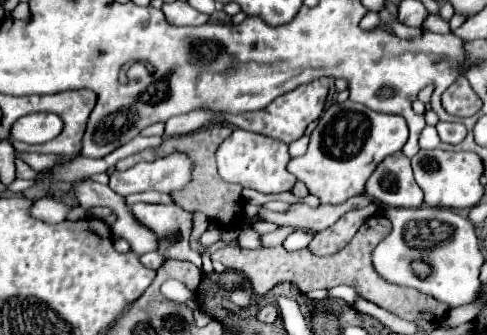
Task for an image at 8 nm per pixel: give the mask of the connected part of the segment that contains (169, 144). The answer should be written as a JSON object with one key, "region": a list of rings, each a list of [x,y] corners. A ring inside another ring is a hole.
{"region":[[[214,124],[206,130],[198,130],[194,134],[188,134],[188,136],[174,136],[174,138],[168,138],[162,142],[162,146],[154,148],[154,150],[142,150],[138,154],[132,154],[130,160],[156,160],[156,158],[162,158],[162,156],[168,156],[172,152],[182,152],[186,154],[192,162],[194,162],[194,178],[190,180],[190,186],[184,186],[182,190],[178,192],[172,192],[172,200],[174,204],[178,204],[180,208],[184,210],[190,210],[190,212],[204,212],[208,218],[214,218],[218,220],[220,224],[224,222],[224,218],[240,218],[242,216],[242,202],[240,202],[240,192],[242,192],[242,186],[238,184],[228,184],[224,182],[220,176],[218,176],[218,170],[216,170],[216,148],[218,144],[226,138],[226,134],[230,134],[232,128],[228,124]]]}

